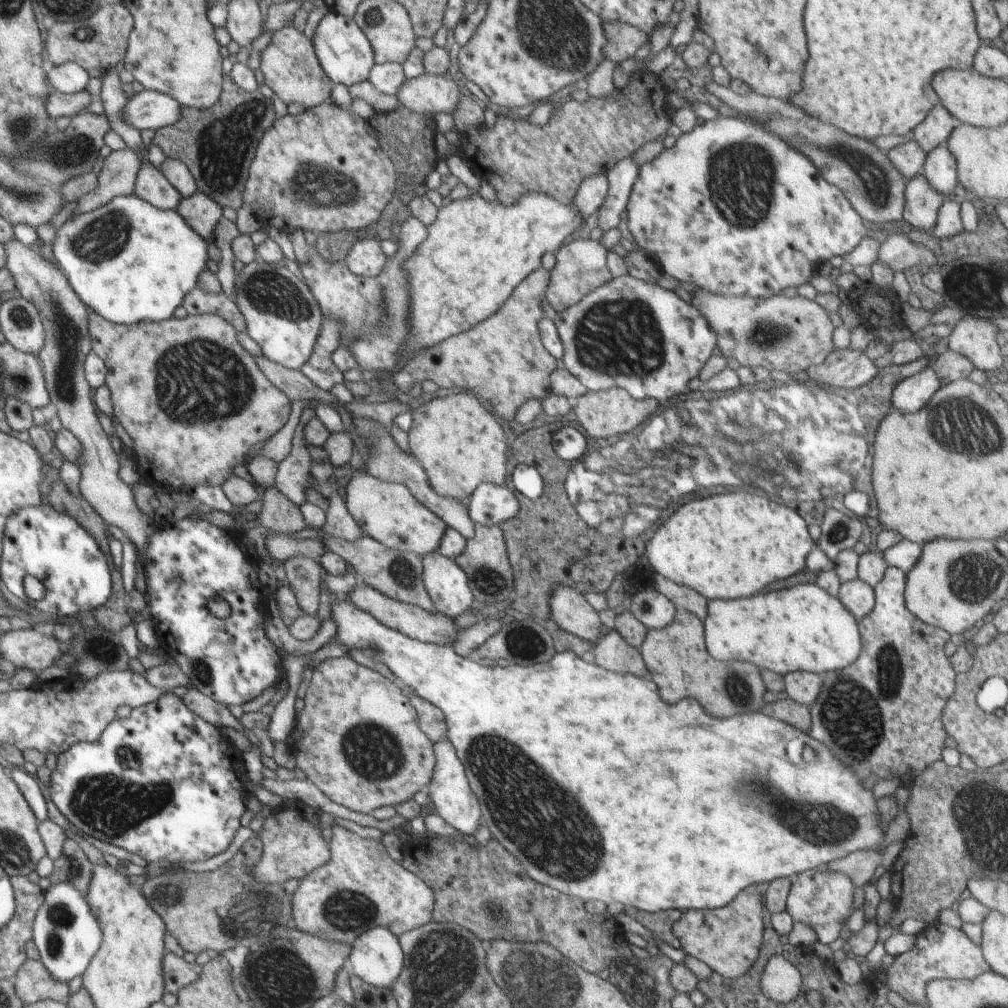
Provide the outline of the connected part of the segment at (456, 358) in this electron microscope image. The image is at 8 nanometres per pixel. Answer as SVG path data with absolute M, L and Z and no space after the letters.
M540 267L516 286L492 318L417 353L402 371L396 372L394 384L398 390L407 392L414 384L432 380L442 388L470 391L482 402L490 402L494 414L506 420L513 420L518 409L530 398L546 398L551 390L550 376L558 364L544 348L538 330L538 322L544 318L542 303L547 300L549 282L550 271Z

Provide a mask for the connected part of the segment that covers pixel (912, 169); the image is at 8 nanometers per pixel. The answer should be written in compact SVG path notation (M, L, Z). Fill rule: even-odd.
M915 140L900 144L886 153L906 180L923 172L927 152L924 152Z

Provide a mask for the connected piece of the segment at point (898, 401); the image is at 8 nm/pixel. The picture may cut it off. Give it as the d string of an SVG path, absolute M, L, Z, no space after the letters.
M931 365L905 378L894 389L892 407L904 414L918 412L942 388L940 380Z

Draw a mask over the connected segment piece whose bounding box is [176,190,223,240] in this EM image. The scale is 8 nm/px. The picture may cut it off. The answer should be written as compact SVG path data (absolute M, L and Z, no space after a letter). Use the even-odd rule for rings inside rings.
M198 190L192 196L182 198L176 210L203 238L211 240L222 218L223 207L214 198Z

